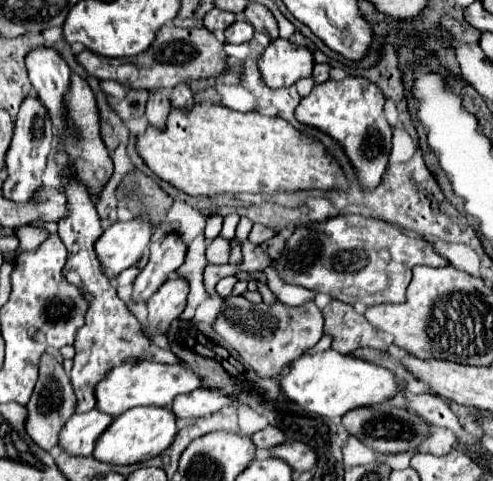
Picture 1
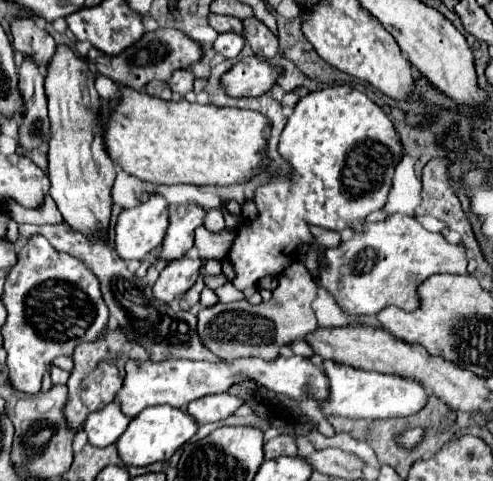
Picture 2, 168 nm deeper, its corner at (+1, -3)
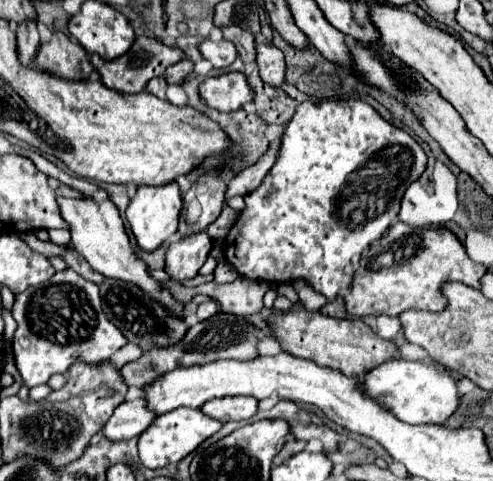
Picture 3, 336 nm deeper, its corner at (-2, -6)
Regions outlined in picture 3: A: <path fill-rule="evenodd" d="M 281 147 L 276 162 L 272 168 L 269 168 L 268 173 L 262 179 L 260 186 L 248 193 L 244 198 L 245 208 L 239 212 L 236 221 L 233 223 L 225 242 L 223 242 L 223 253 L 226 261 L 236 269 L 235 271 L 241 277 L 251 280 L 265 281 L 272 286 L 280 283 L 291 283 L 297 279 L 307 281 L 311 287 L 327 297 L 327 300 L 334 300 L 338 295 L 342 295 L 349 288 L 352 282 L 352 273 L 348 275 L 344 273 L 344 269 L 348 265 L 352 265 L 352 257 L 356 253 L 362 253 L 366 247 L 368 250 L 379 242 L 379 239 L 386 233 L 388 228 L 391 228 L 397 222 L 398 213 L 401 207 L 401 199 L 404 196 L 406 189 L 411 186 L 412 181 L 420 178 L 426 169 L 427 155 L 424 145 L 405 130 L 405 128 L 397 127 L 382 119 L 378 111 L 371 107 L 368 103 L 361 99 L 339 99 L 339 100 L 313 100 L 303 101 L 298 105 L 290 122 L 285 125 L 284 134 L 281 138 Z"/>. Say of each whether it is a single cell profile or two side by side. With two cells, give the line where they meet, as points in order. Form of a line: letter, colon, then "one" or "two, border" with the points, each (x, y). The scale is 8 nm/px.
A: one

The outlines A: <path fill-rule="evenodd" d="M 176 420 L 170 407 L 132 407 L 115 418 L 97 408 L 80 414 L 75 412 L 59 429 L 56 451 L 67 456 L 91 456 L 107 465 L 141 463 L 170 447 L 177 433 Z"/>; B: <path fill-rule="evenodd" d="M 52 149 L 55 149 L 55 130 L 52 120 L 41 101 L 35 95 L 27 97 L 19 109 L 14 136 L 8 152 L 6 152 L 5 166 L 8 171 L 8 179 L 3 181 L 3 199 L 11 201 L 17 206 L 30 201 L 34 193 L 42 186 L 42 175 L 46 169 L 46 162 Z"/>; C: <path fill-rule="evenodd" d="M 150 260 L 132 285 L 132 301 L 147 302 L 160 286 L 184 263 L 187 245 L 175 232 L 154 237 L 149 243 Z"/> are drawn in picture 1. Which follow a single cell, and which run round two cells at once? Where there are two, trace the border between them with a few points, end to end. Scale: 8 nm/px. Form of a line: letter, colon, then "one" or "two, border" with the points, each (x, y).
A: two, border (113, 418), (109, 425), (95, 439), (91, 455)
B: one
C: one

